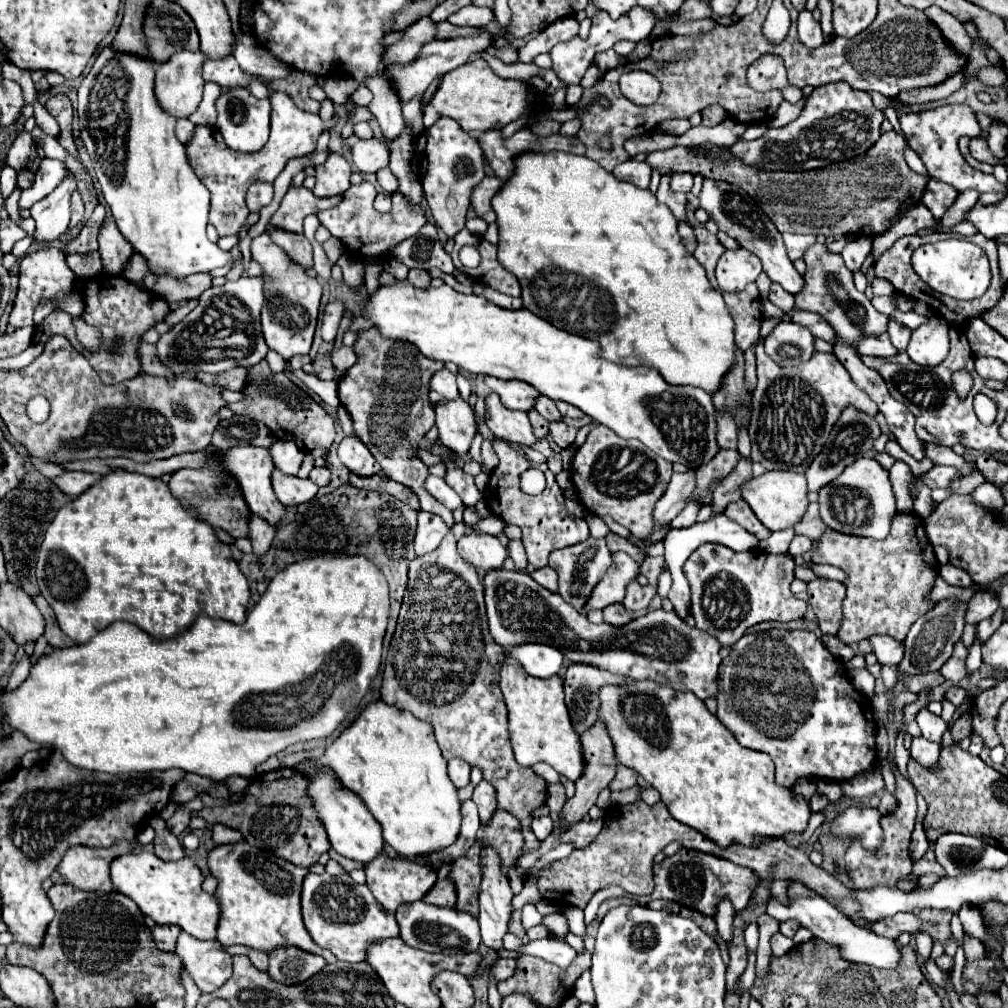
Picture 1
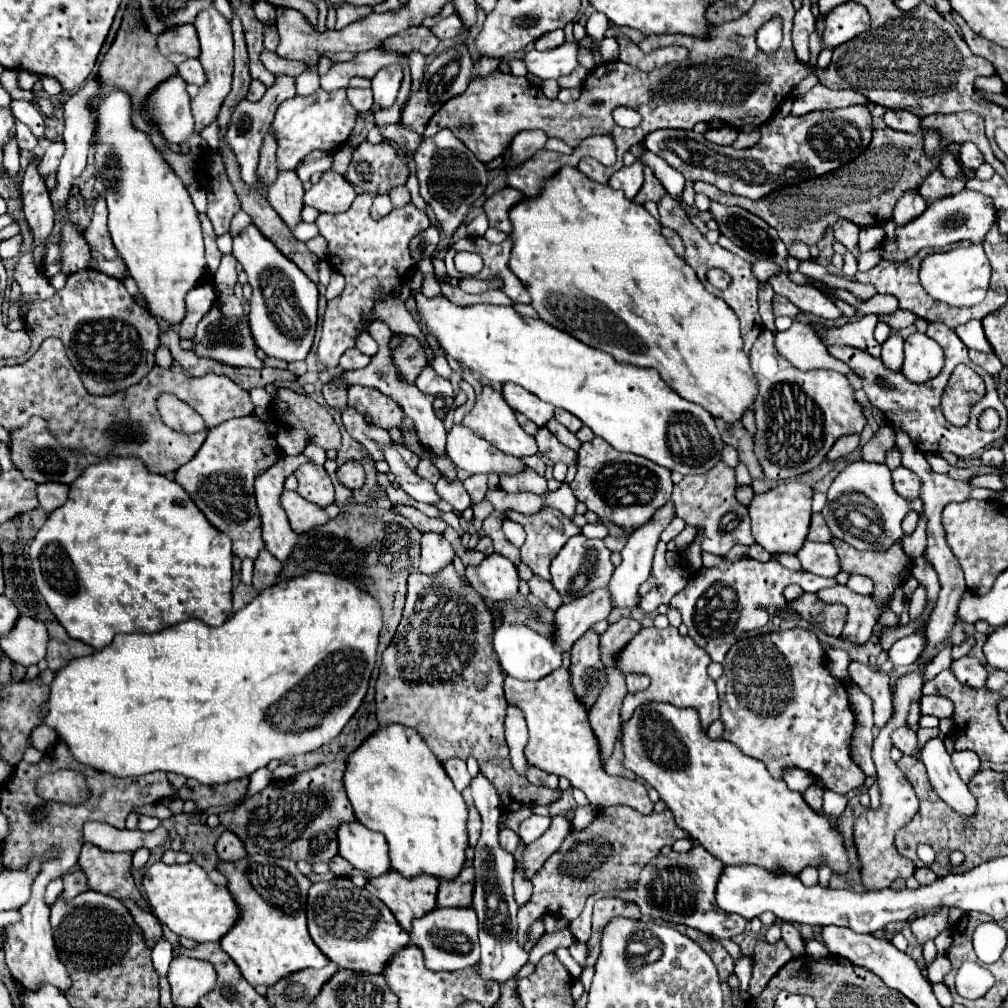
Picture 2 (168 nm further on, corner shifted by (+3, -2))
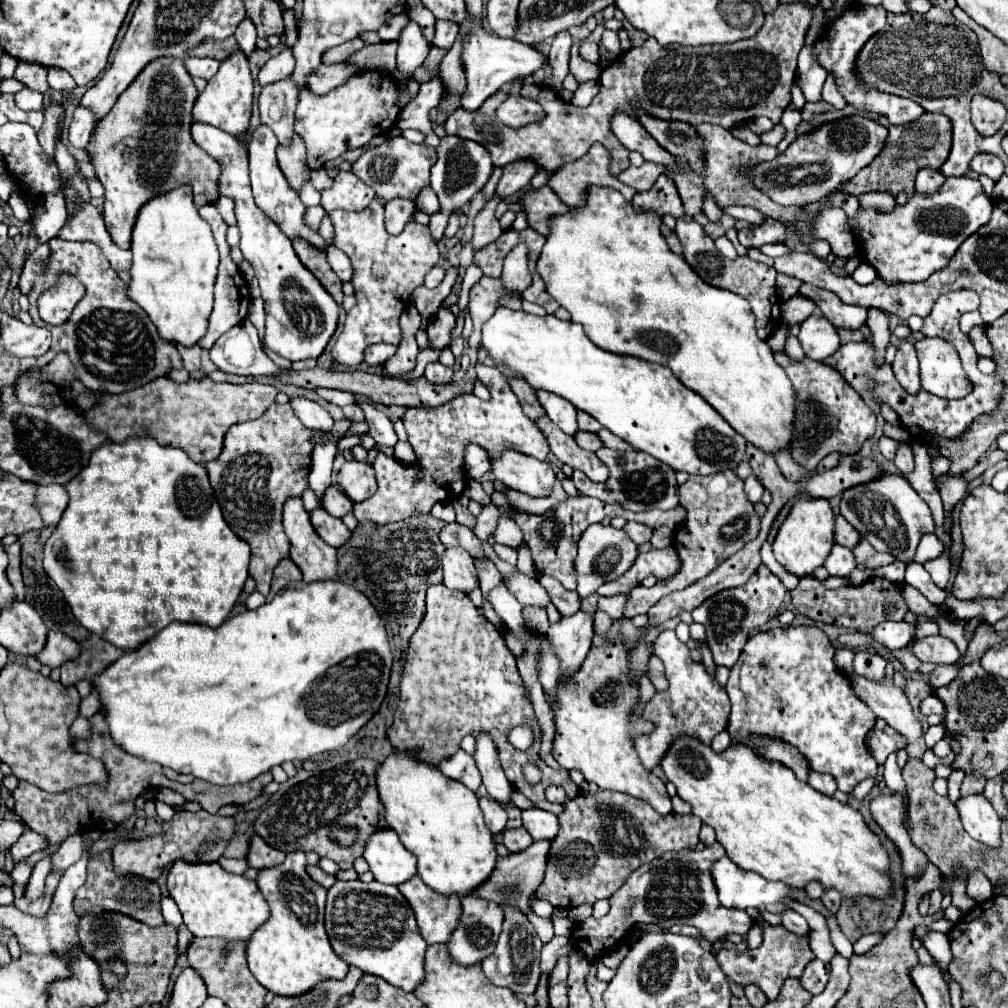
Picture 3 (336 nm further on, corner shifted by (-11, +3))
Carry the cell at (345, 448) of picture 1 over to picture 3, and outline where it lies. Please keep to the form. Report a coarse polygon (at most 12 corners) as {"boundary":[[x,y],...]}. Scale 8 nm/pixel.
{"boundary":[[345,462],[337,484],[353,502],[375,494],[371,464]]}

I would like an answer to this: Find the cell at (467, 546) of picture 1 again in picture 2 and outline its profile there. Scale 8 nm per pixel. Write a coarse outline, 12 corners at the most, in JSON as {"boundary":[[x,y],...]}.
{"boundary":[[499,553],[467,565],[465,577],[485,601],[509,599],[515,565]]}

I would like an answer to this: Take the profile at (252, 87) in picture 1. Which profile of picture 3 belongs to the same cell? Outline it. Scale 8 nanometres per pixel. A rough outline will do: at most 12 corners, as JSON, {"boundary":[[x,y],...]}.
{"boundary":[[291,78],[259,94],[261,122],[279,144],[293,136],[299,86]]}

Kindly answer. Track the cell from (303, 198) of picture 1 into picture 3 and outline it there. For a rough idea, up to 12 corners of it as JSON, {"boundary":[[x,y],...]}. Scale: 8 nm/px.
{"boundary":[[297,134],[277,146],[277,160],[291,188],[309,182],[305,144]]}

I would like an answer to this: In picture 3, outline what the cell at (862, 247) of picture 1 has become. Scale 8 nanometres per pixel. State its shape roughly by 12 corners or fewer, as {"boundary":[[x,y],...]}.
{"boundary":[[861,264],[855,270],[855,282],[869,284],[877,278],[875,268]]}

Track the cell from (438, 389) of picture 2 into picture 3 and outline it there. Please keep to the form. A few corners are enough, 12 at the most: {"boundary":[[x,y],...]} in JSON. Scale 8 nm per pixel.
{"boundary":[[431,362],[425,368],[425,378],[437,384],[453,380],[453,370],[441,362]]}

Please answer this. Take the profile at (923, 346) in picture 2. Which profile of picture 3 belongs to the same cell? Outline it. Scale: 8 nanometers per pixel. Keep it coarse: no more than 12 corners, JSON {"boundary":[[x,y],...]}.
{"boundary":[[941,338],[915,342],[923,388],[963,398],[971,380]]}

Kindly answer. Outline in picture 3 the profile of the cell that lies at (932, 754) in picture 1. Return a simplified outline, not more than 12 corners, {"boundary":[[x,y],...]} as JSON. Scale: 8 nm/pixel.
{"boundary":[[894,667],[875,682],[847,674],[877,718],[909,742],[921,736],[921,724],[905,696],[895,686]]}

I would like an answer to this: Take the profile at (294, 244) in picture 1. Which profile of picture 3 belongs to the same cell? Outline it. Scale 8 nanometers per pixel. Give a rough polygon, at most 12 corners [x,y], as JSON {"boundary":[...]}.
{"boundary":[[305,240],[293,248],[309,272],[341,306],[341,280],[331,270],[323,250]]}

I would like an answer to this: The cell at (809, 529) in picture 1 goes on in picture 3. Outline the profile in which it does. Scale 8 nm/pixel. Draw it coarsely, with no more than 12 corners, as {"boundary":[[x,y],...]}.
{"boundary":[[835,516],[835,542],[847,548],[859,544],[861,534]]}

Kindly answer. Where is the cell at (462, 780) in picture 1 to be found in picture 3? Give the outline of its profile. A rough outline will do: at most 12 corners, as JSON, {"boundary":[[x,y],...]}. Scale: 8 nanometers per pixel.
{"boundary":[[457,750],[441,760],[447,778],[477,792],[481,776],[473,756]]}

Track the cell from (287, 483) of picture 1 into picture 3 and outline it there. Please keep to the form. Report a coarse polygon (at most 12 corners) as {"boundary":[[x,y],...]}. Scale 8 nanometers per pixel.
{"boundary":[[311,512],[315,532],[333,548],[347,544],[347,526],[325,512]]}

